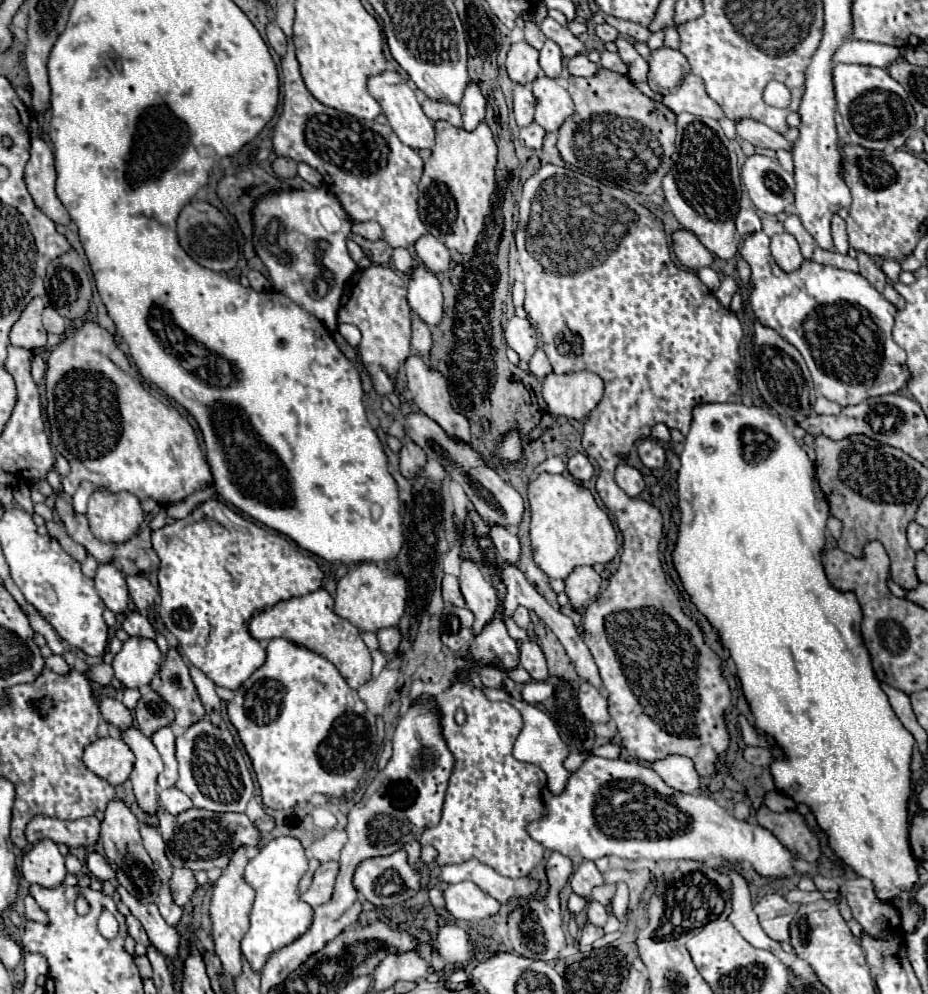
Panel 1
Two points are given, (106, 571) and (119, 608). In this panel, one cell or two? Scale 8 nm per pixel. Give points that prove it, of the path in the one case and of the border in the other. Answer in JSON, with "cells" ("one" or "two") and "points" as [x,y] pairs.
{"cells":"one","points":[[121,603]]}

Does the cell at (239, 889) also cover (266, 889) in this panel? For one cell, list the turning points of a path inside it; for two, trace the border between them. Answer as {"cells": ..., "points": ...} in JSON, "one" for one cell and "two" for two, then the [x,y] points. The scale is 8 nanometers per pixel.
{"cells":"two","points":[[242,957],[240,943],[249,931],[250,913],[256,896],[255,890],[243,878],[249,861]]}

